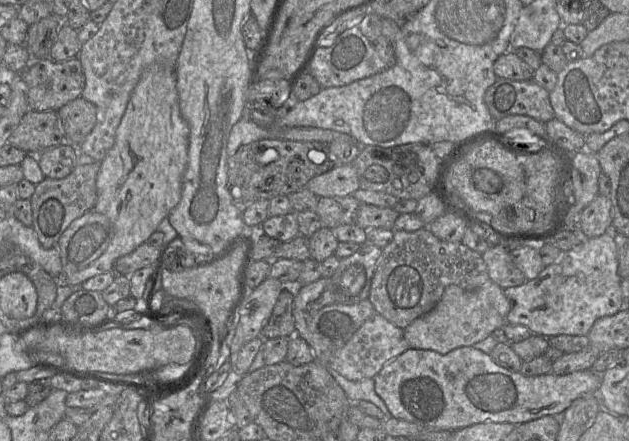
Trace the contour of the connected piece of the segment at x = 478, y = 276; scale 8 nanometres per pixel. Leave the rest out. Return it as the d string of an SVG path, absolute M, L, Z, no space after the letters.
M428 226L416 231L394 230L393 240L382 249L376 264L367 299L378 314L404 329L431 311L447 286L475 290L489 280L482 254L463 243L443 241Z

